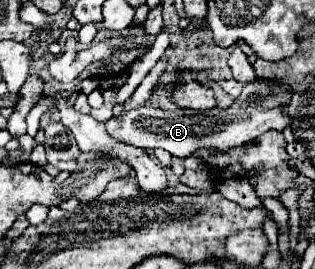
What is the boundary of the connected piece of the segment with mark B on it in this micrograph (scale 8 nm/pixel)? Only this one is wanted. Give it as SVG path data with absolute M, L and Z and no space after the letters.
M256 80L250 84L244 84L242 96L228 108L228 110L182 110L176 108L172 112L156 110L152 106L130 110L128 114L122 114L116 118L110 118L106 122L106 130L116 140L122 140L132 146L140 148L162 148L172 156L186 158L194 154L200 148L216 148L216 150L230 150L234 146L242 146L250 140L256 140L268 130L284 130L290 126L290 118L282 114L282 106L288 104L290 94L276 82L268 80Z

